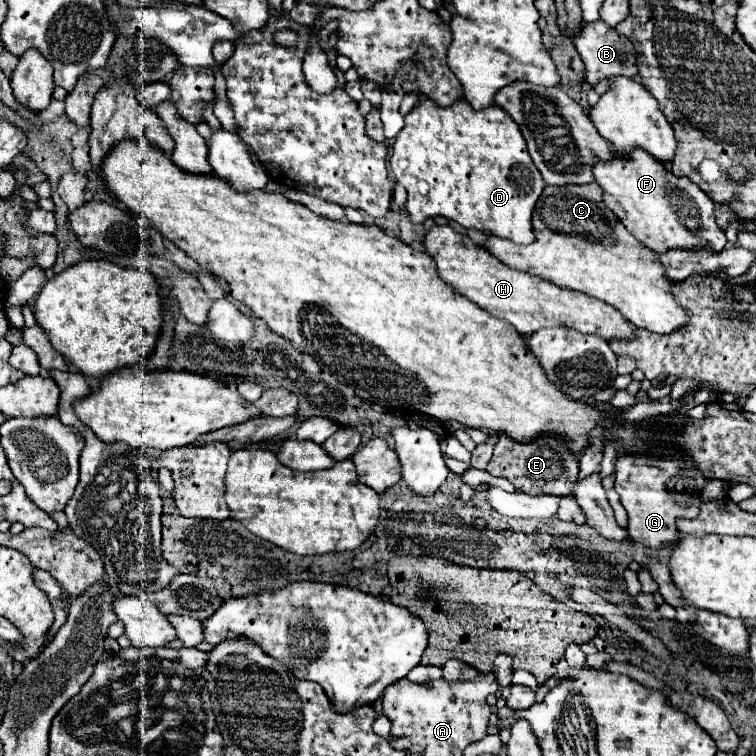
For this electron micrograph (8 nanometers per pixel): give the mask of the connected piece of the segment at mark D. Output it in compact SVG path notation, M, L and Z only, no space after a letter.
M421 99L407 115L391 149L391 171L407 189L407 211L415 223L443 215L465 229L493 231L515 243L531 243L531 213L545 187L527 153L519 125L495 103L475 111L465 99L449 107Z

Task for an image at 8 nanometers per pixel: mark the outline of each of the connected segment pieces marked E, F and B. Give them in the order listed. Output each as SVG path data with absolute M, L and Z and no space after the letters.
M501 433L497 437L493 457L487 465L487 473L493 477L509 479L519 491L529 495L569 495L579 479L579 459L581 453L573 453L567 441L559 441L557 437L543 435L535 441L519 443Z
M633 149L627 157L619 157L617 153L613 153L611 161L599 161L595 157L593 177L595 183L603 189L603 199L609 199L609 209L613 209L619 221L651 251L663 253L667 249L691 249L701 245L711 245L715 251L721 251L725 247L727 239L715 223L713 201L693 181L673 175L661 161L655 161L655 157L651 157L649 153L643 153L643 149Z
M605 21L583 23L581 29L573 35L573 45L585 63L585 81L589 85L595 85L597 81L613 75L625 75L625 77L637 75L637 55L631 41L619 35L615 29L611 29Z

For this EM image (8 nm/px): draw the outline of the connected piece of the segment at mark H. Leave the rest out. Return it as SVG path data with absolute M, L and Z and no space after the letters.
M433 225L433 229L423 237L423 247L433 257L439 277L445 283L451 283L453 289L489 311L493 317L509 321L525 337L543 327L557 325L573 327L581 333L595 333L607 341L611 337L629 337L633 333L633 325L611 305L595 297L587 297L585 293L559 289L559 285L541 281L541 277L515 271L495 259L487 249L475 245L467 235L455 233L451 227Z

